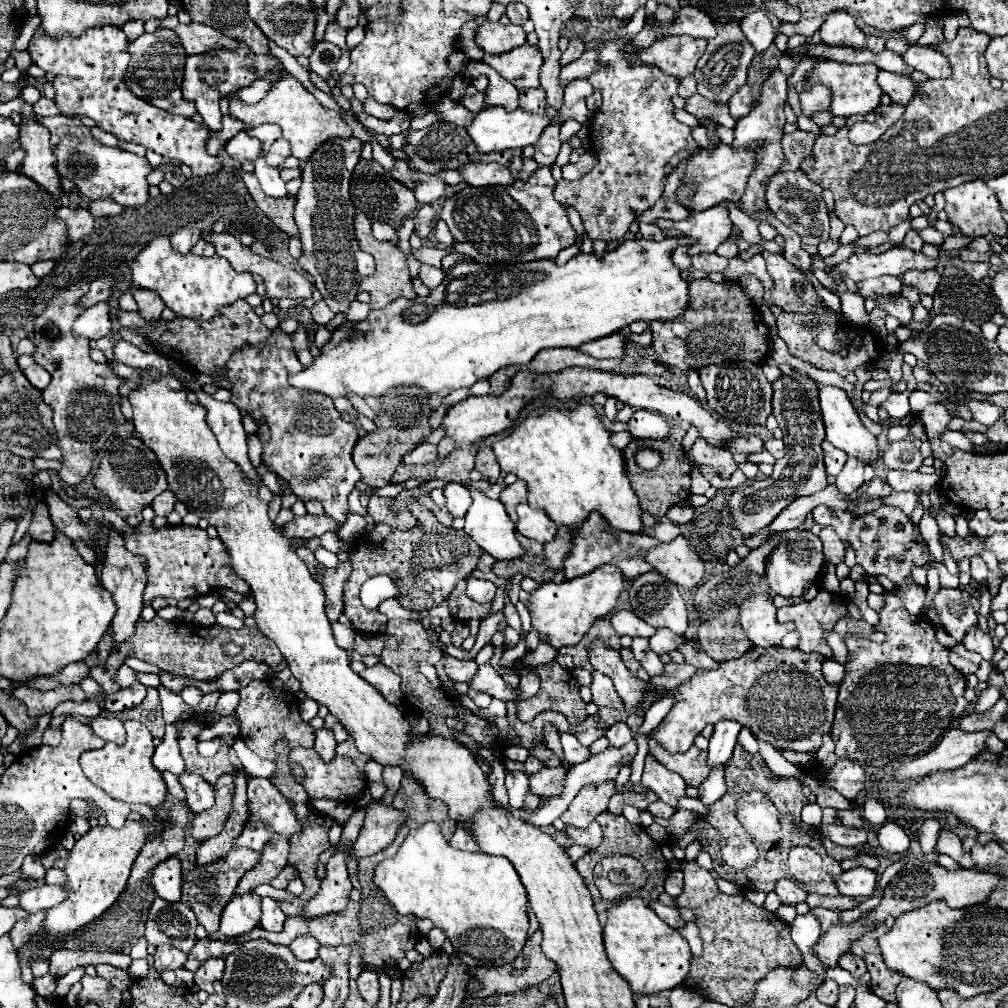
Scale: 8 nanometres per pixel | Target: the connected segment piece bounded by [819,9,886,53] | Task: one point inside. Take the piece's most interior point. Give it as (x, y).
(839, 27)

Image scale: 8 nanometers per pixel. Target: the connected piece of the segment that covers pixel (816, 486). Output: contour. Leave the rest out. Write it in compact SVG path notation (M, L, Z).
M791 369L791 373L783 373L773 383L773 415L783 431L783 443L787 449L785 457L775 461L773 475L769 479L739 487L729 497L735 527L745 537L765 529L783 511L783 507L787 507L797 497L807 497L827 487L827 473L821 451L825 429L821 421L821 407L817 401L817 381L795 369Z

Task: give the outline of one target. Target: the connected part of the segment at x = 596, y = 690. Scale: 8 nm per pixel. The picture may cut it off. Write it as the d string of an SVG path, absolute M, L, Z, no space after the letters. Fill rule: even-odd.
M593 671L591 693L593 693L593 703L597 707L607 707L607 709L613 709L617 713L623 713L625 711L625 705L621 703L619 695L615 693L613 681L607 675L599 673L599 671Z

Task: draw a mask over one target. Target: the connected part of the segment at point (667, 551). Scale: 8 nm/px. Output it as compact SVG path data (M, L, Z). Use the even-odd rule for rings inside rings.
M677 537L671 543L661 543L659 547L647 551L645 561L651 563L665 579L687 591L701 585L705 577L705 563L685 537Z

